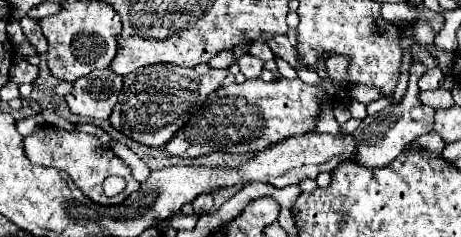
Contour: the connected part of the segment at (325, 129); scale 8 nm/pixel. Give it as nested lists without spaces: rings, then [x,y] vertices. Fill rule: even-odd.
[[[327,103],[324,105],[324,113],[320,115],[320,119],[318,119],[318,127],[316,127],[316,131],[318,133],[330,133],[330,135],[346,135],[346,133],[342,133],[342,129],[340,129],[340,125],[338,125],[338,121],[334,119],[333,106],[335,103]]]

